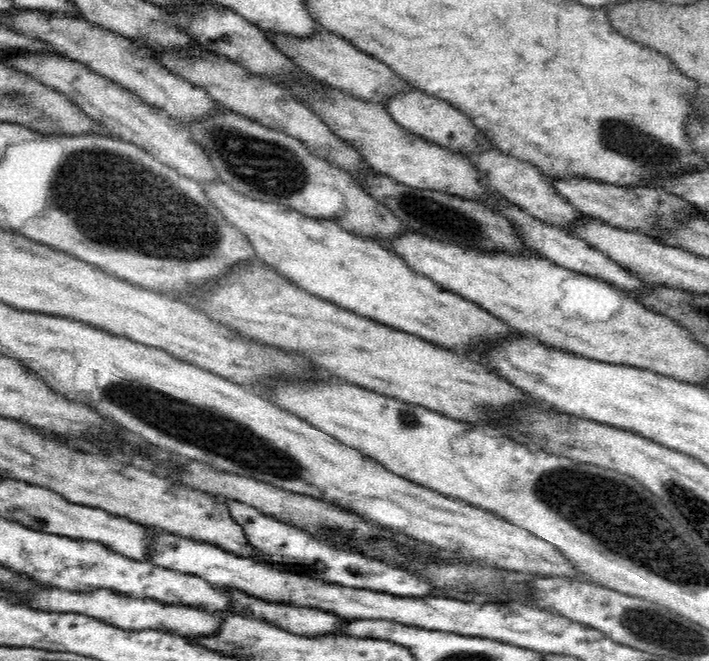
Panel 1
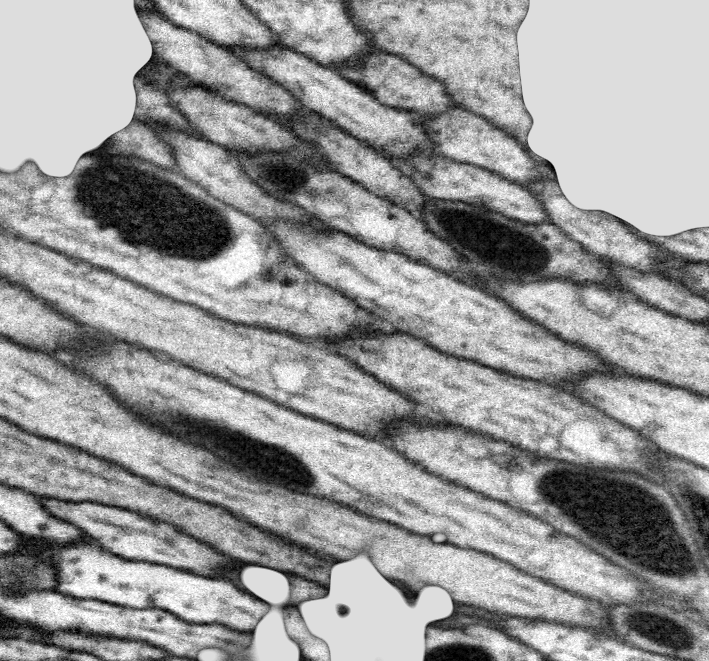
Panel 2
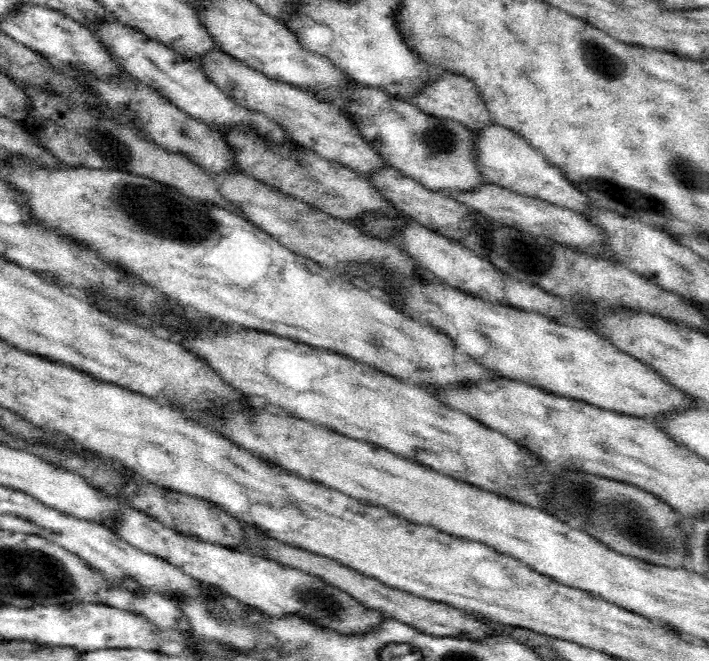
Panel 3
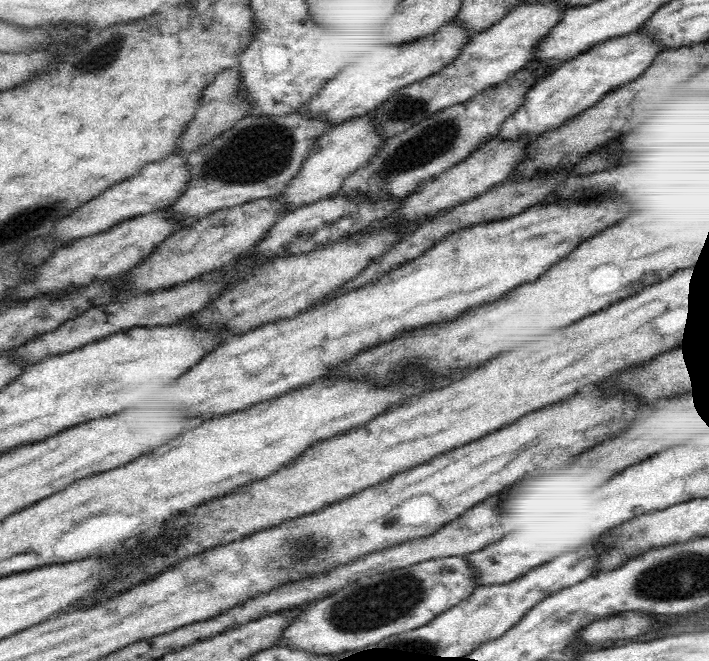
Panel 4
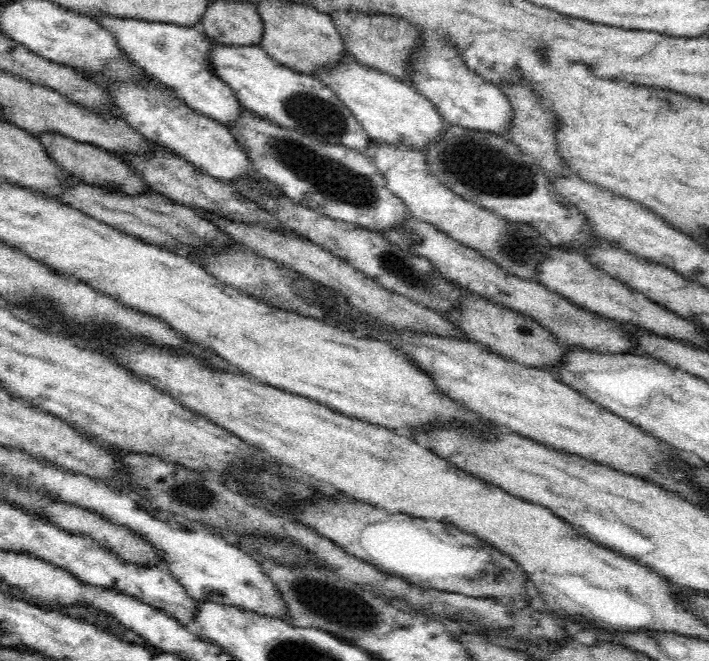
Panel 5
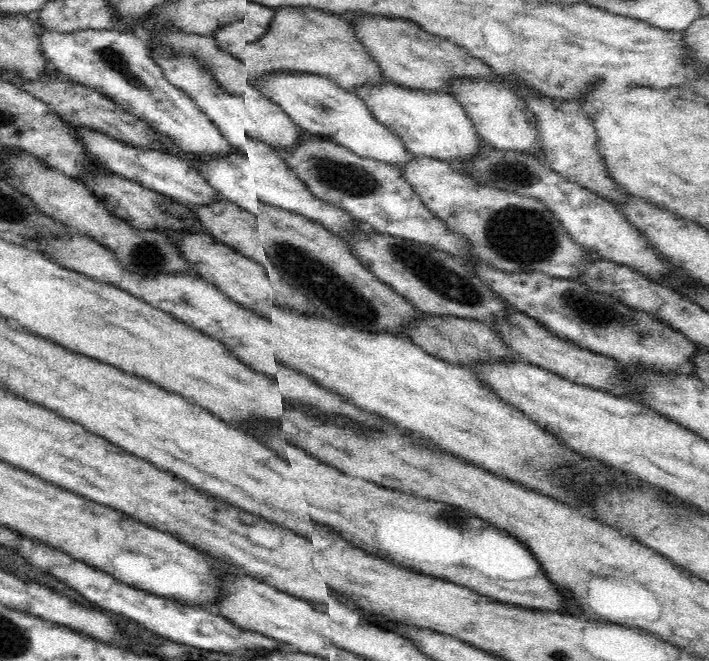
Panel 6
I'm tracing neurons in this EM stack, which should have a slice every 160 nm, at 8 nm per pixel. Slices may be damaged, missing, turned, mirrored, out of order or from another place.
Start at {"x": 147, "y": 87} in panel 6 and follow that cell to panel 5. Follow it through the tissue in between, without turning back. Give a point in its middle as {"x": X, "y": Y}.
{"x": 38, "y": 24}

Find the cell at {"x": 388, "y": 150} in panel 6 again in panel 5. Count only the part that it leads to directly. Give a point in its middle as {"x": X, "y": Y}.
{"x": 294, "y": 101}

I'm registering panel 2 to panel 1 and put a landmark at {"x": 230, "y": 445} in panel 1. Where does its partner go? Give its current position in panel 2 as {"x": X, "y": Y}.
{"x": 222, "y": 442}

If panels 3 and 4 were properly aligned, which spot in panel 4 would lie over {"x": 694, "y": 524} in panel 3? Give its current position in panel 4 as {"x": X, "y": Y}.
{"x": 14, "y": 524}

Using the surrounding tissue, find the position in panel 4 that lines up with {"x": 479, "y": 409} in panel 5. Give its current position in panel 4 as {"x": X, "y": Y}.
{"x": 229, "y": 409}

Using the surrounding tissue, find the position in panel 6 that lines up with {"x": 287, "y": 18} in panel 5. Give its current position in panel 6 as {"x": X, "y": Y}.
{"x": 286, "y": 8}

